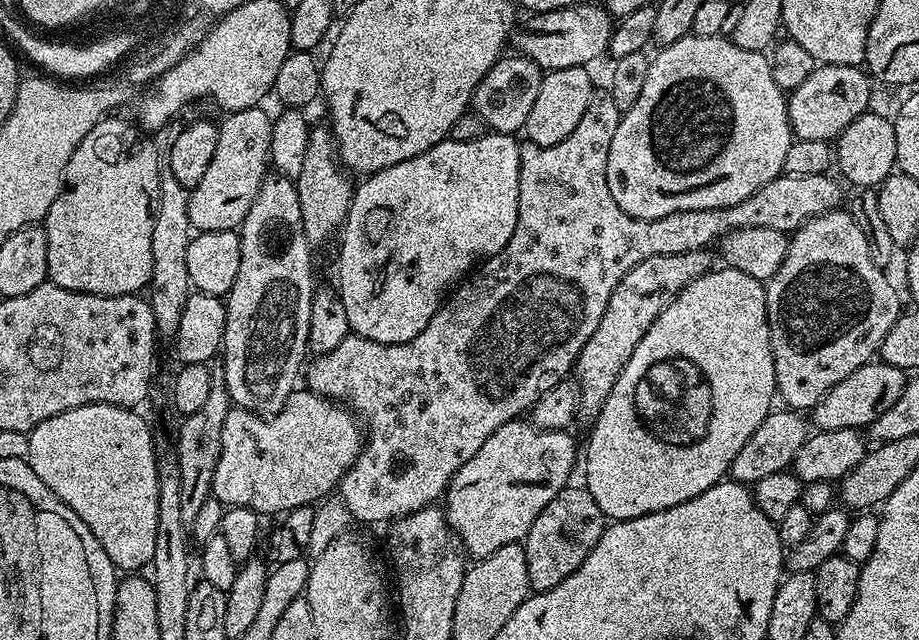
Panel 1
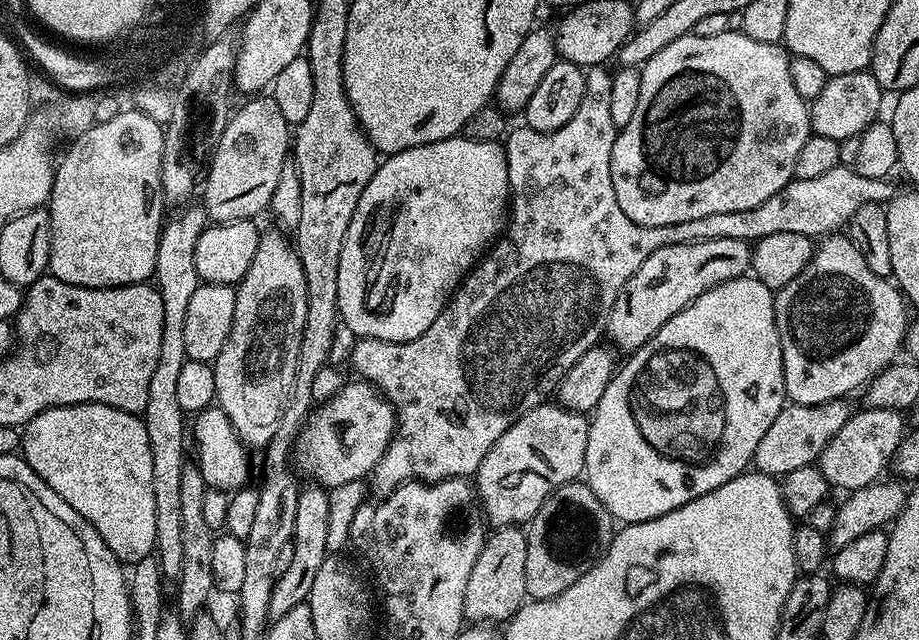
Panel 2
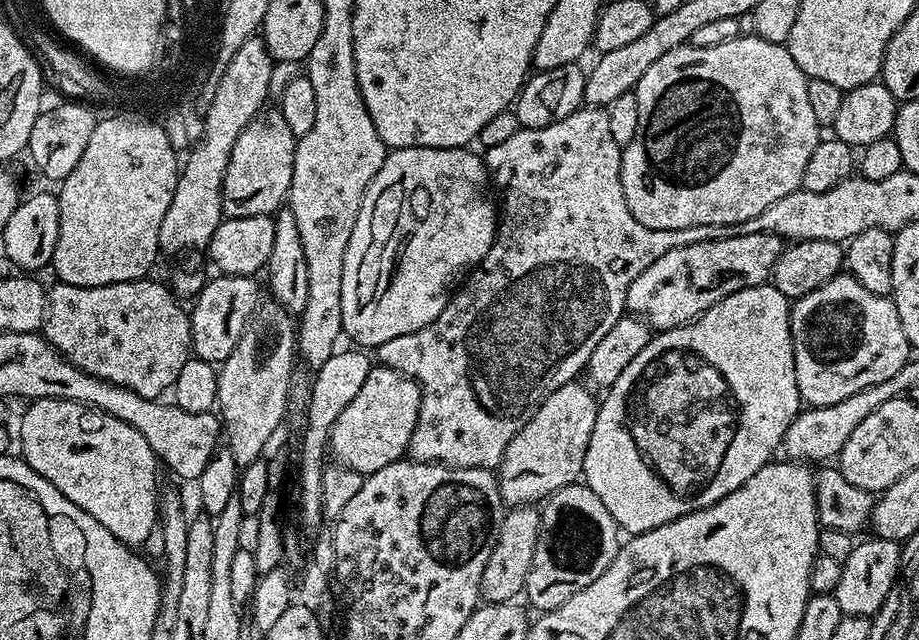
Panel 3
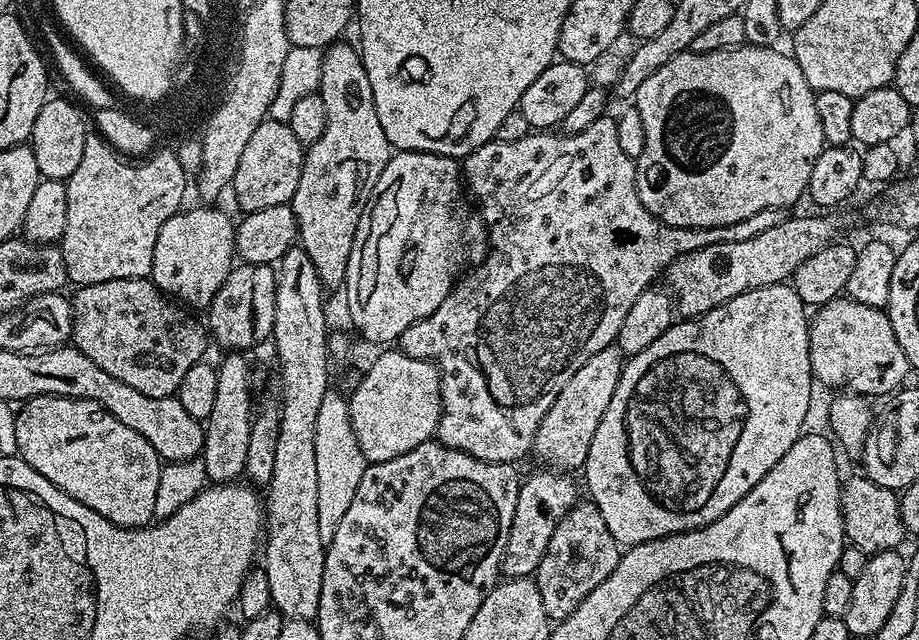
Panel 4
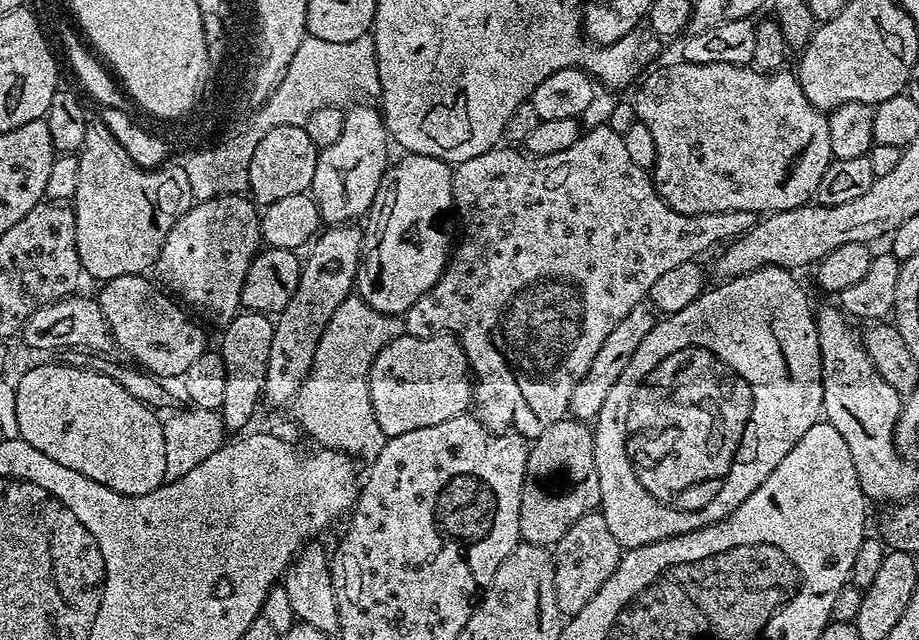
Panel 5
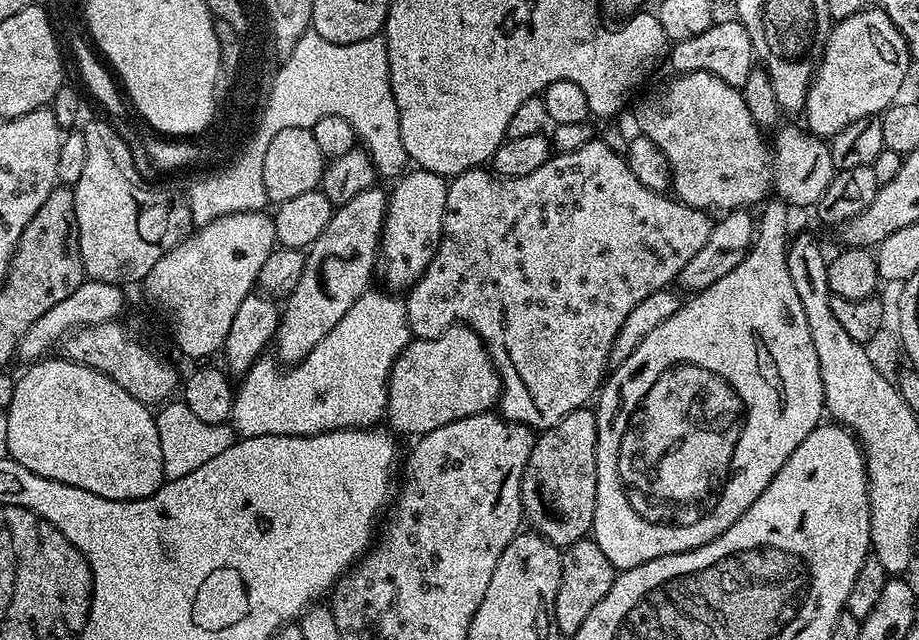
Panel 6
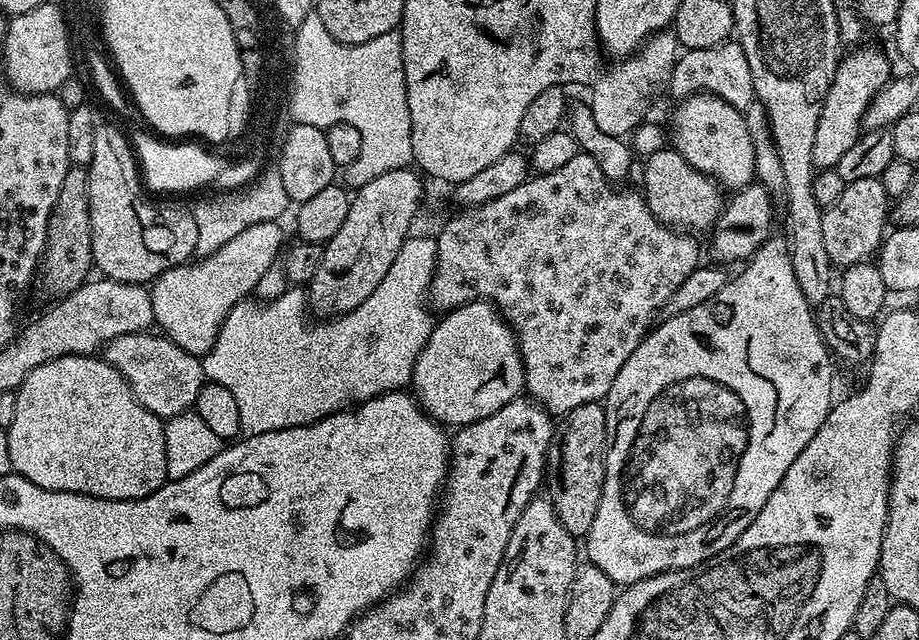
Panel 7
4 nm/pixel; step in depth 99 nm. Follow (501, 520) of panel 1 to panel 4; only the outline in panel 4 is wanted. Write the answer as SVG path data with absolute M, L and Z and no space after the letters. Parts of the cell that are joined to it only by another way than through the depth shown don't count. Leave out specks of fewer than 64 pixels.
M617 347L603 348L590 358L590 362L583 364L582 370L578 370L566 386L562 386L562 394L558 394L558 398L554 398L554 406L546 410L546 418L542 418L532 440L535 455L540 455L548 463L545 465L560 470L583 469L590 454L590 442L594 442L594 430L598 430L598 422L602 422L602 414L606 414L606 406L610 406L610 398L614 398L625 363L625 357Z

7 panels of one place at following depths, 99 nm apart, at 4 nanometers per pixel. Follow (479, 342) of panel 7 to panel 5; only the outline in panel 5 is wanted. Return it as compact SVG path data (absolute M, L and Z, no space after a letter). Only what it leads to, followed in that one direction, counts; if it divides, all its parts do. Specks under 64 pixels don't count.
M400 336L388 341L372 359L368 394L381 437L410 435L465 415L472 402L473 385L464 349L452 338L415 340Z

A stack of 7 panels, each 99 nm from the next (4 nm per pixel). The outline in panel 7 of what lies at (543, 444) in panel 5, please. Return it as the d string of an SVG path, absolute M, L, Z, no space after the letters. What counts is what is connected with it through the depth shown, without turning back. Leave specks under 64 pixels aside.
M603 403L583 404L563 413L561 422L555 429L552 445L548 447L546 465L547 499L551 500L556 517L566 526L570 535L587 537L590 526L594 526L594 514L604 489L604 454L608 446L606 414Z

